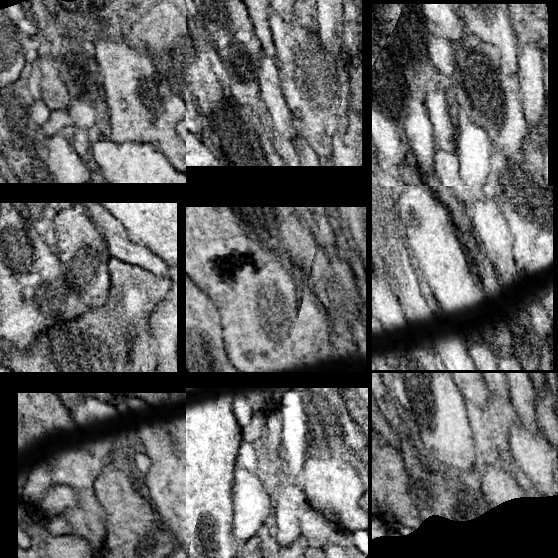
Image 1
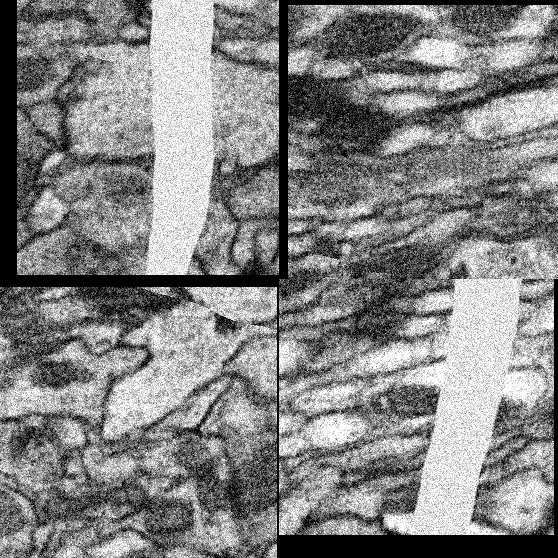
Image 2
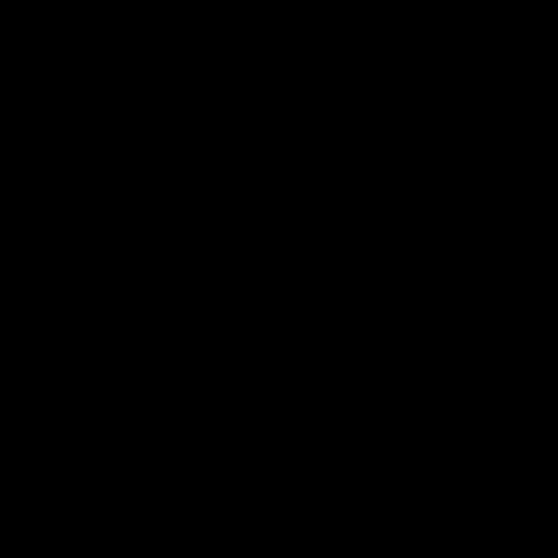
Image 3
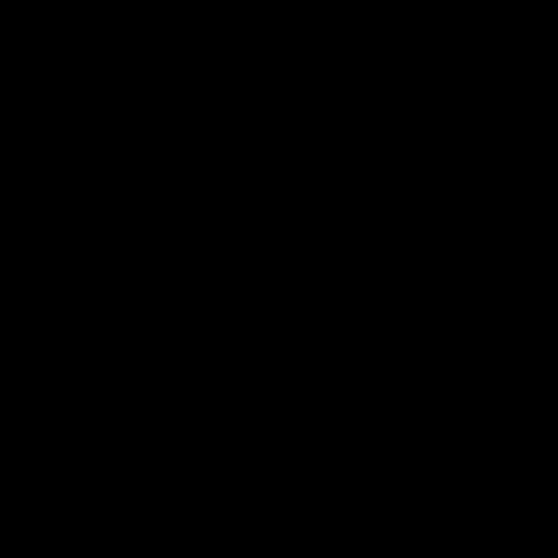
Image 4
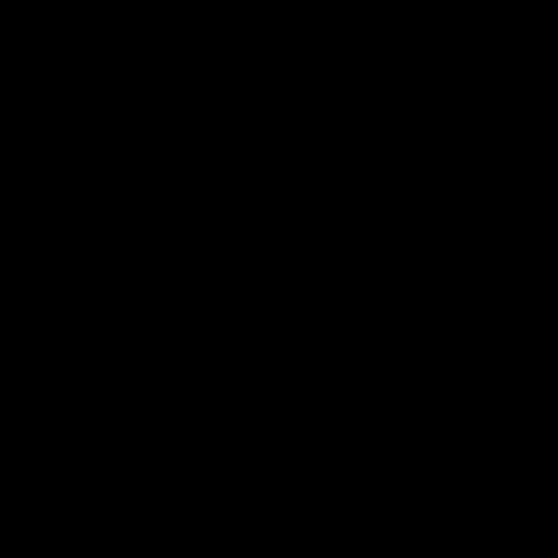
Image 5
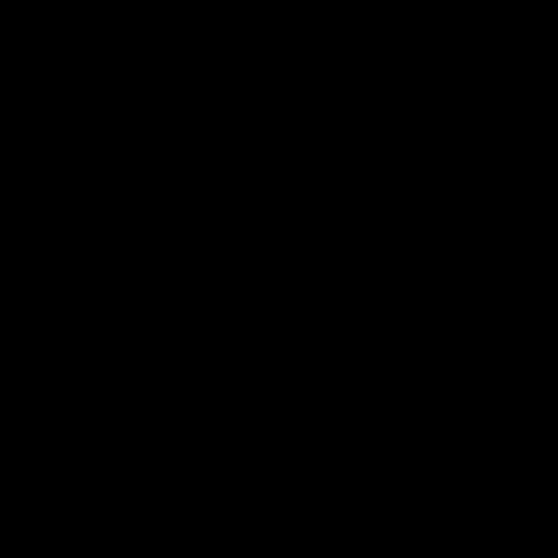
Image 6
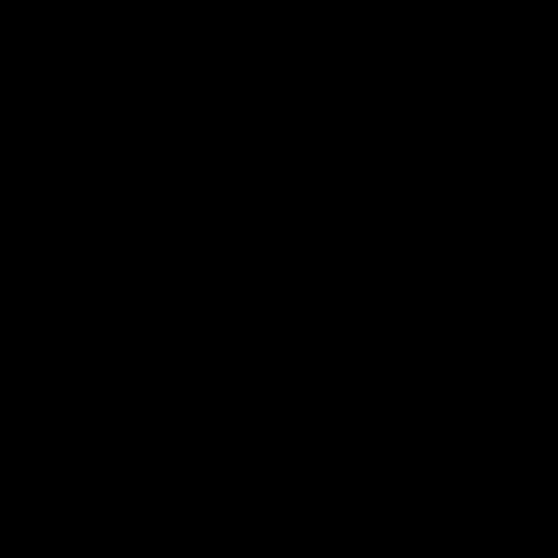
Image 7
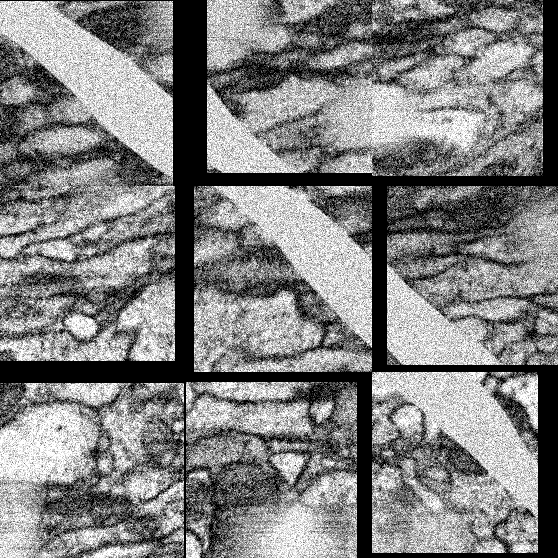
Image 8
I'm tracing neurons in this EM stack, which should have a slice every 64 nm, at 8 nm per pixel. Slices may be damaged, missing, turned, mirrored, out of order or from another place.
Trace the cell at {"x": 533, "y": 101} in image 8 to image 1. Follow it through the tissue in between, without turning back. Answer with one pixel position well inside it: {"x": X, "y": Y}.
{"x": 499, "y": 491}

